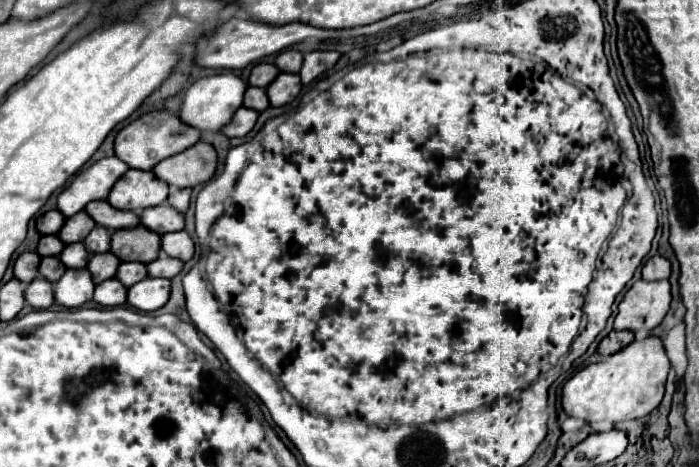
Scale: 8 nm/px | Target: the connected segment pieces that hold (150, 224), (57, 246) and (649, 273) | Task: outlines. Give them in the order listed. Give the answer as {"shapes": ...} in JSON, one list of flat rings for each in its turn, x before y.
{"shapes":[[[156,205,148,207,140,213,140,223,160,235,170,231,182,231,184,229,184,215,180,211,174,211,170,205]],[[44,235,44,237,40,239,36,251,38,251,42,257,48,257,48,255,58,257,58,255,62,253,62,249,64,249,64,243,58,239,58,235]],[[662,255,650,257,642,267,642,279,644,281,660,281,670,277,670,261]]]}

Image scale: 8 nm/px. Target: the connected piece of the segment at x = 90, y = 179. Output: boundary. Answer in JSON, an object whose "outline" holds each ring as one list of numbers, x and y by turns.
{"outline":[[116,155,104,157,84,171,80,171,72,183,58,195,58,209,64,217,72,217,82,211,90,201,106,199,112,185,126,173,128,165]]}

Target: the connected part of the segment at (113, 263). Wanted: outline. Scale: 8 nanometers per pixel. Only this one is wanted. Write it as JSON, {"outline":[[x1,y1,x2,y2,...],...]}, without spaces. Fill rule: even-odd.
{"outline":[[108,251,108,253,98,253,98,255,92,255,90,261,88,261,88,269,92,273,92,279,96,283,96,271,98,271,98,283,106,281,106,279,112,279,118,271,118,265,120,265,120,259]]}

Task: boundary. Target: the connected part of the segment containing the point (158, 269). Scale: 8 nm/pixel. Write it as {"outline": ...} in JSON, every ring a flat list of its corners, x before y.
{"outline":[[160,255,152,263,148,263,148,275,172,279,174,275,178,275,182,271,182,267,184,267,184,263,180,259,170,259,168,255]]}

